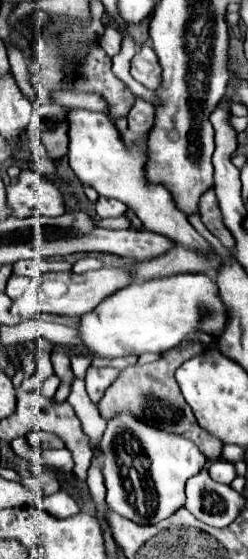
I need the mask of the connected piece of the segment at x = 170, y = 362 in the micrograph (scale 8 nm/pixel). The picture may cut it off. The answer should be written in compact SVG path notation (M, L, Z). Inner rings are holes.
M191 341L187 347L177 345L175 349L169 349L167 353L161 353L161 357L157 361L153 361L153 363L125 367L121 371L121 375L117 377L117 381L105 391L103 399L99 401L101 417L111 419L113 415L117 415L117 411L123 411L123 409L133 411L139 419L147 421L153 427L159 427L159 429L165 429L165 431L189 437L191 441L197 443L199 449L203 449L205 457L219 459L223 443L217 437L211 437L211 433L207 433L205 429L199 429L199 425L195 425L195 415L191 413L191 407L187 405L183 395L179 393L179 385L175 381L175 369L181 363L185 363L187 359L199 355L201 351L203 351L201 343L199 341ZM163 409L165 409L165 413L163 413Z

